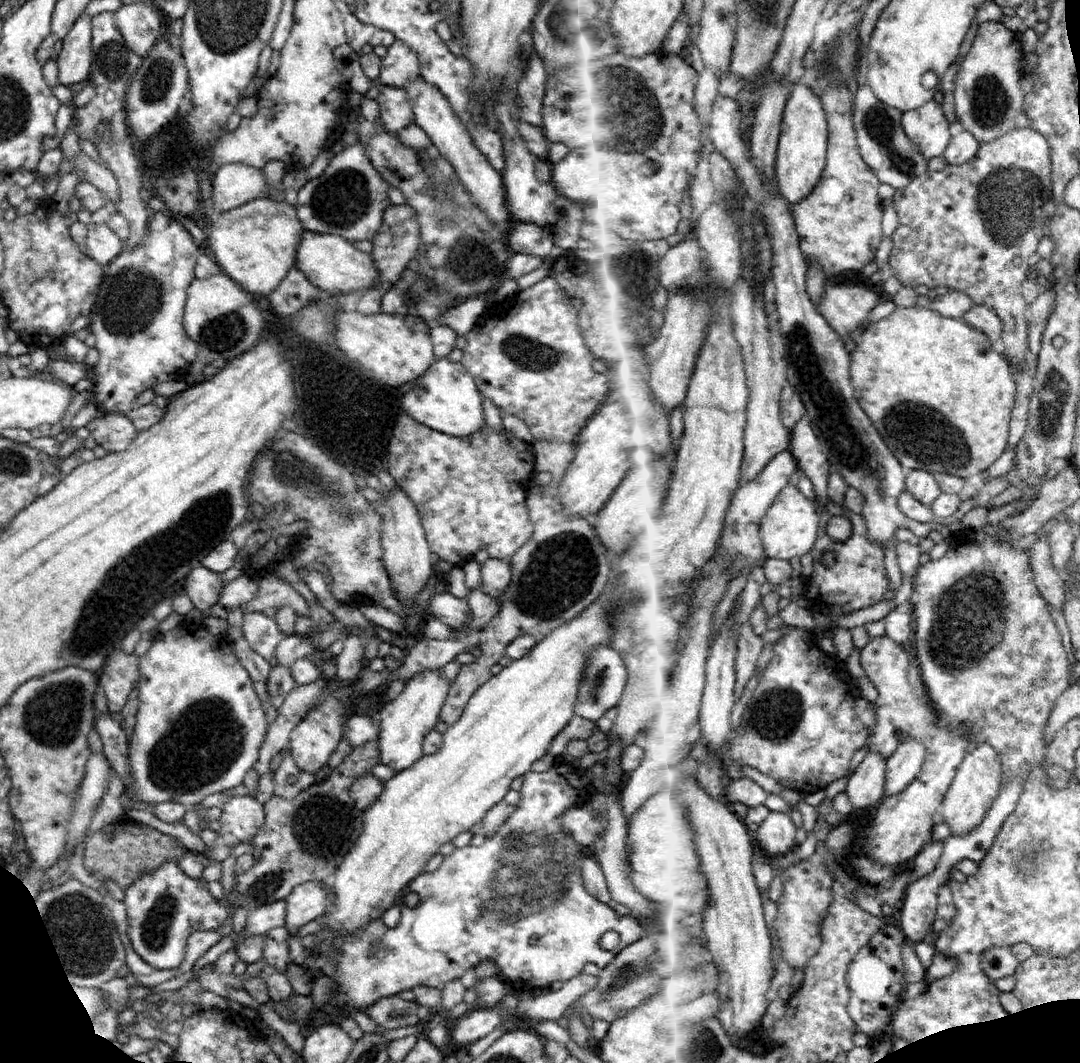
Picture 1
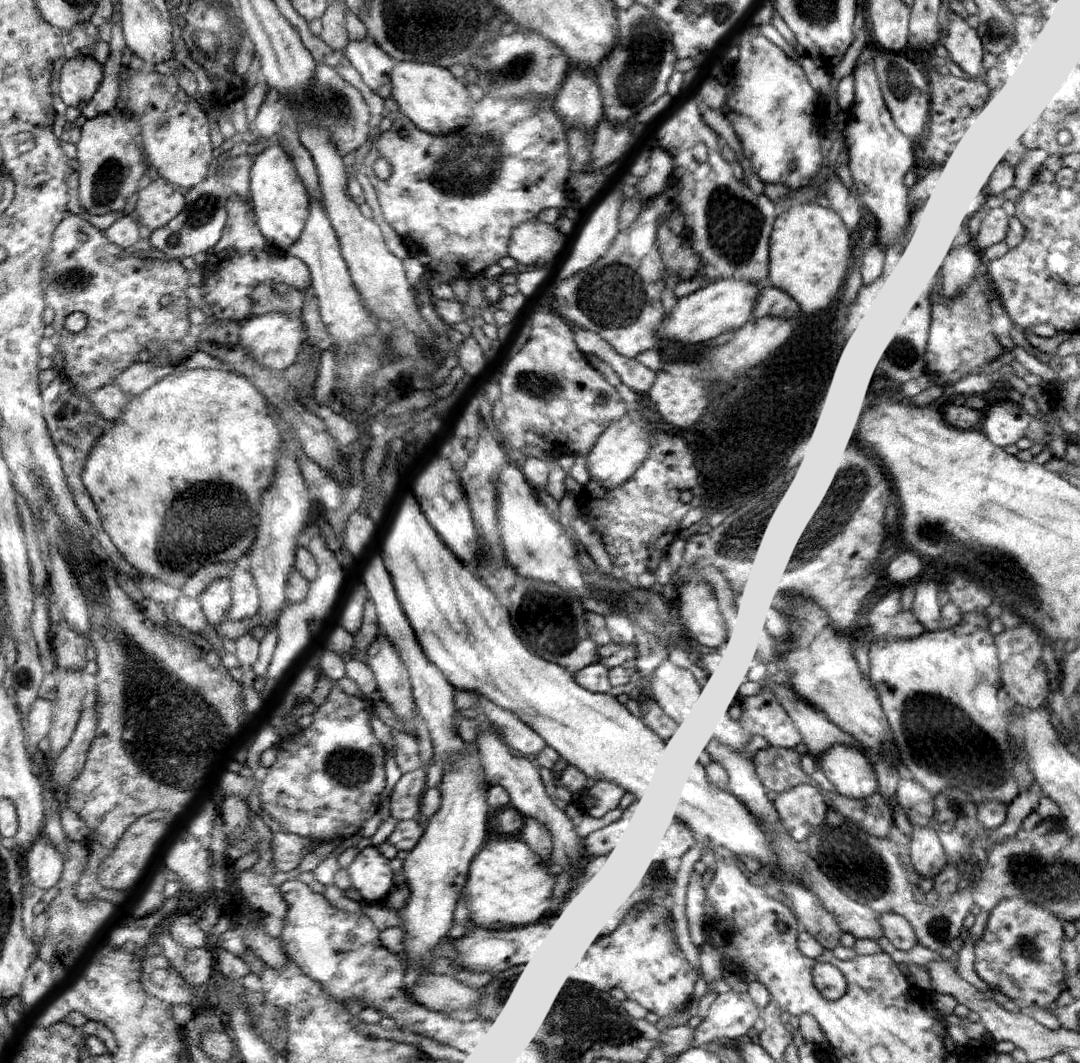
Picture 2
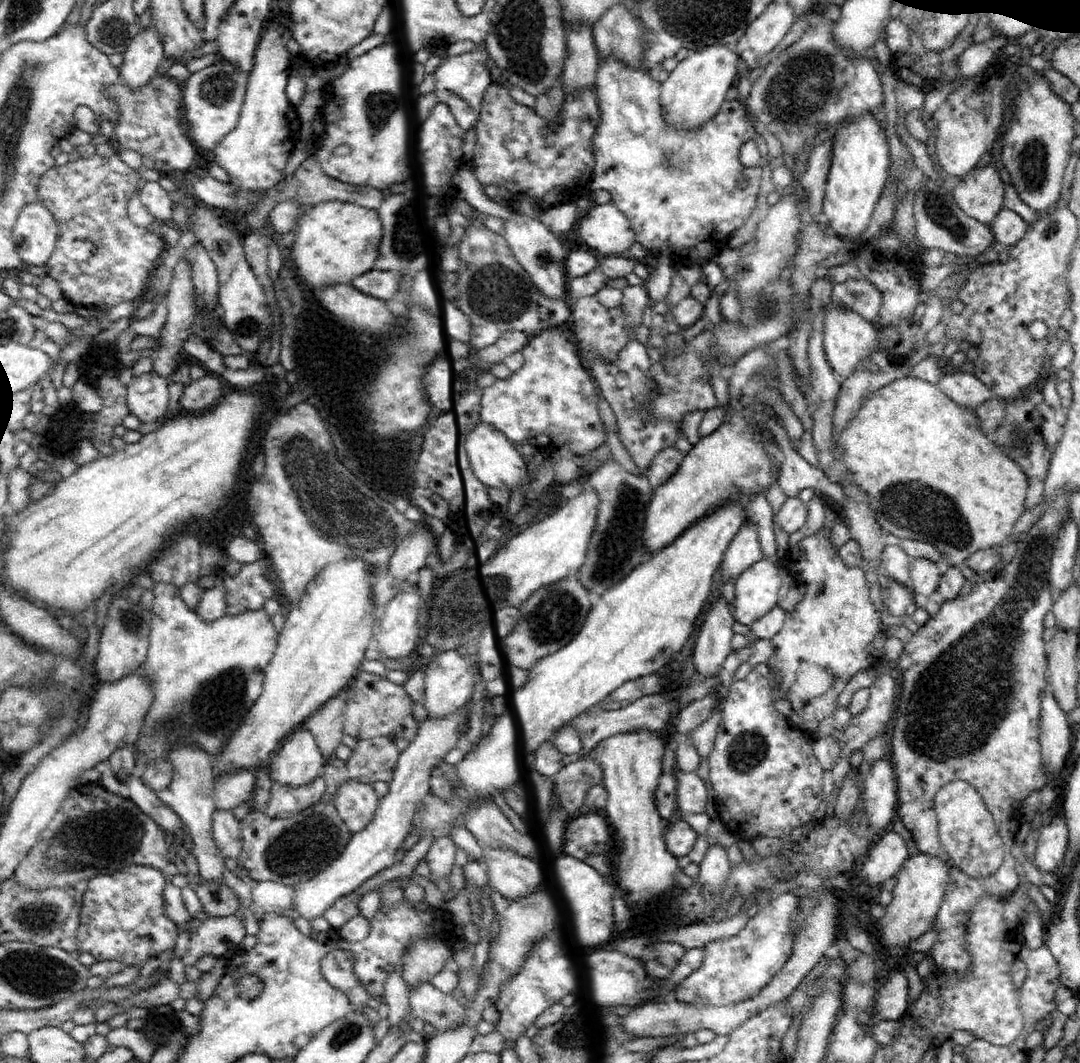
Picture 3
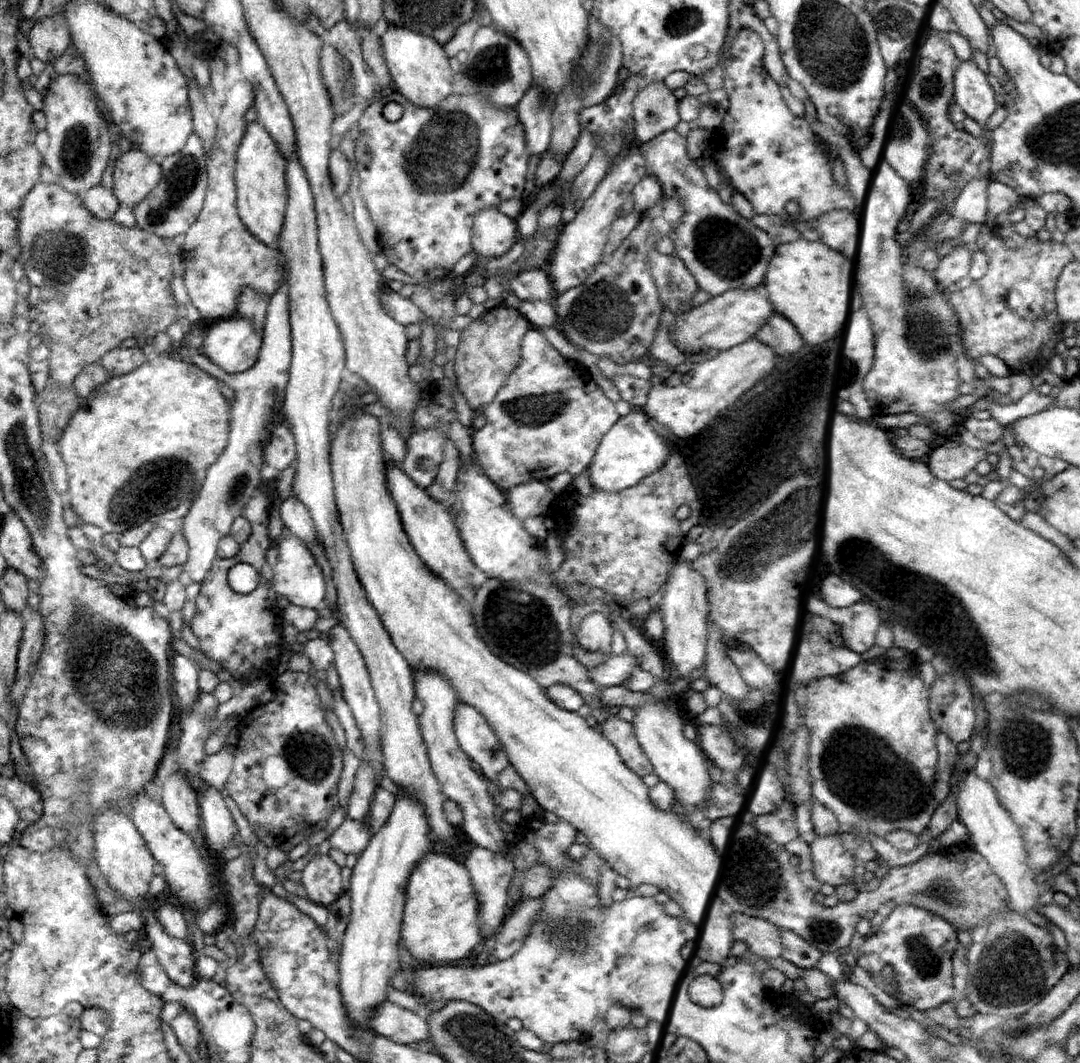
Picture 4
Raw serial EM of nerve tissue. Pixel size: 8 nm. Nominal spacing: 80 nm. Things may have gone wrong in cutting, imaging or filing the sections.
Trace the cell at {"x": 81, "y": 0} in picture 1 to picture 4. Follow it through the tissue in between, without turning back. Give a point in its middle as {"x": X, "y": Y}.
{"x": 956, "y": 0}

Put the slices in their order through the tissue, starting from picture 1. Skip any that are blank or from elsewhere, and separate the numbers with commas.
1, 4, 2, 3

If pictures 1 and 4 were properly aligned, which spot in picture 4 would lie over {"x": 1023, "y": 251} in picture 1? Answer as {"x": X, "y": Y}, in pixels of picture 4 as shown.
{"x": 42, "y": 309}

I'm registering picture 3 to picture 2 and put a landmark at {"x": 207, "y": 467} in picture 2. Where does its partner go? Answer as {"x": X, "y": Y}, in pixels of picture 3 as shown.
{"x": 916, "y": 469}

